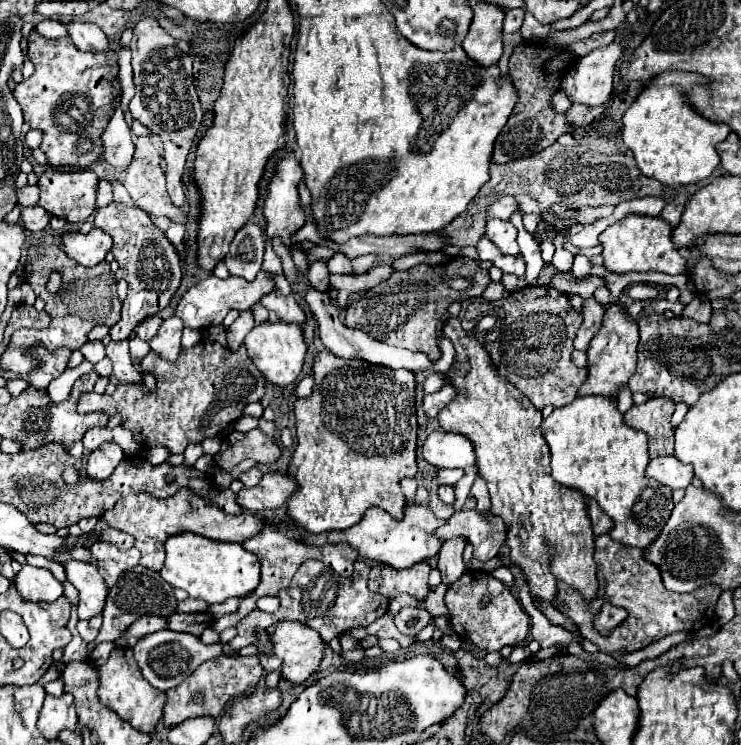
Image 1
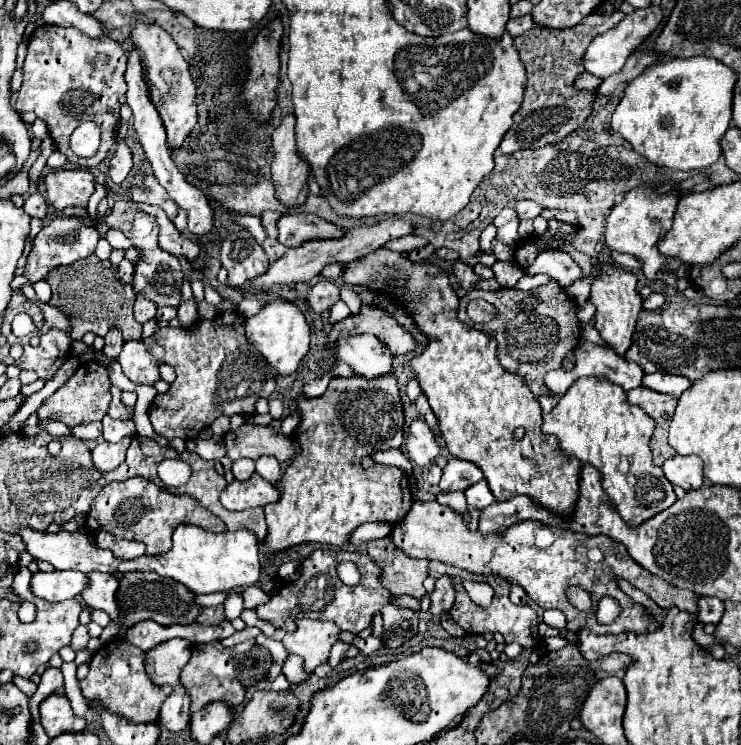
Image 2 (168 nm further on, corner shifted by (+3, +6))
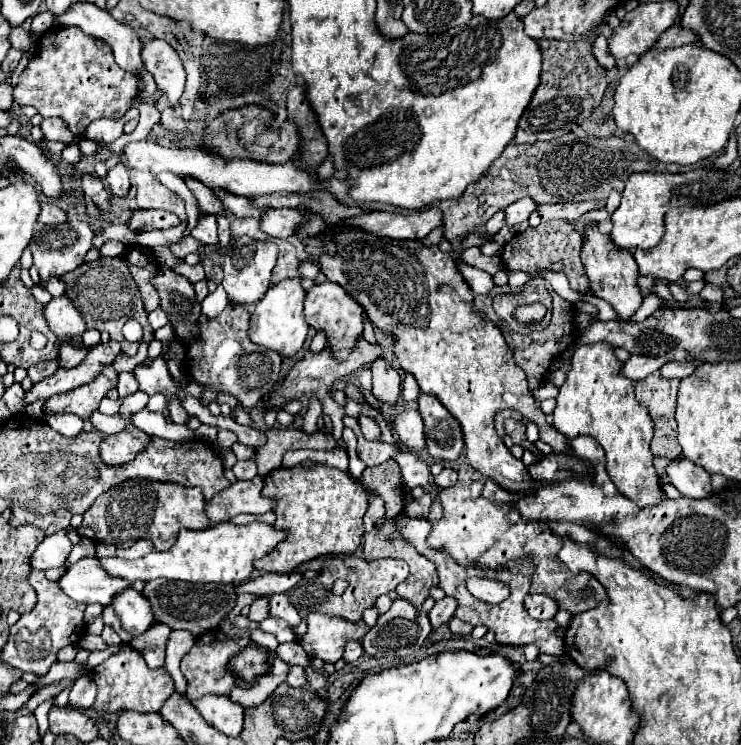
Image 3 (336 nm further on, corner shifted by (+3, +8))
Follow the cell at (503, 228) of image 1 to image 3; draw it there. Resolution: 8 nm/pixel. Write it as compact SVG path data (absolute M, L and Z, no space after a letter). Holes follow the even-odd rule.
M523 197L515 203L511 203L507 209L505 209L505 215L507 215L507 225L515 225L515 223L521 223L521 221L527 221L529 215L537 209L537 203L529 197Z

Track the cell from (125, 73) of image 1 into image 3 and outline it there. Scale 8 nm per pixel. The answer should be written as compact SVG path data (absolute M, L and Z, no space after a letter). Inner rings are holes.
M131 107L123 117L117 121L110 119L95 120L87 127L83 139L101 140L112 143L123 134L124 125L131 119L139 117L139 110Z

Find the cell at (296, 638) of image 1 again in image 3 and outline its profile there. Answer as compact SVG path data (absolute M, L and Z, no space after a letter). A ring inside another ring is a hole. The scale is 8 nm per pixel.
M311 613L307 623L309 629L303 637L299 637L299 643L311 657L317 655L327 663L339 661L343 657L345 643L351 639L359 641L369 631L365 621L351 623L347 619L321 613Z

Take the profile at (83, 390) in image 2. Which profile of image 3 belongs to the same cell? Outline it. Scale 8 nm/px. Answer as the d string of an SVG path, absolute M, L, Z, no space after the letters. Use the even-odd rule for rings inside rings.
M105 367L99 375L99 379L95 379L95 383L89 383L87 387L77 387L75 391L67 391L63 395L55 395L51 399L47 399L45 403L45 411L47 413L75 413L79 415L81 419L89 419L89 415L99 407L99 401L105 397L105 393L109 389L113 389L117 385L117 371L113 367Z

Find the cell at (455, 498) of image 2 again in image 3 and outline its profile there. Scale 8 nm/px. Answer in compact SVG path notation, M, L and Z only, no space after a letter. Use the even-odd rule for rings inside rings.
M426 493L420 499L414 499L405 507L407 516L410 518L424 518L426 519L431 511L433 498L429 493Z

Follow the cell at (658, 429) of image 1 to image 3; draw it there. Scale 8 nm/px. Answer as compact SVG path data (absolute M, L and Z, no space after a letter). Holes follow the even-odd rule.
M659 371L635 383L635 395L639 403L649 409L655 423L655 435L651 441L653 455L677 459L681 447L677 443L677 421L675 421L675 397L679 379L663 379Z

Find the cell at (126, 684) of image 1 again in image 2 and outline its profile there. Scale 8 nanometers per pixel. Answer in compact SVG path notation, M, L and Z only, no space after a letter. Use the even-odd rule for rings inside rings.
M125 641L107 643L99 649L89 661L89 675L79 683L87 701L99 699L105 709L111 713L119 713L133 723L151 723L159 719L159 711L163 701L171 695L171 685L155 685L145 673L143 667L145 653Z

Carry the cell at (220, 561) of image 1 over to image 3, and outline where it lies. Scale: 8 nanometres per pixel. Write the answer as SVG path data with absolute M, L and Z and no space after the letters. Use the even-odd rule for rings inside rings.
M219 523L201 531L181 531L177 543L169 551L151 551L143 559L127 561L119 557L101 559L103 567L111 575L119 575L129 583L151 581L151 579L171 579L171 581L189 581L189 583L243 583L253 573L253 561L271 553L279 541L287 537L287 531L275 529L267 523L251 525L233 525Z

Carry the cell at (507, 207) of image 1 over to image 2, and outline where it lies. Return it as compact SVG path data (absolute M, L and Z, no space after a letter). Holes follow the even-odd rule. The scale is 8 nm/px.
M527 199L515 201L515 211L517 211L517 217L519 219L535 219L541 209L543 209L541 205L537 205L533 201L527 201Z

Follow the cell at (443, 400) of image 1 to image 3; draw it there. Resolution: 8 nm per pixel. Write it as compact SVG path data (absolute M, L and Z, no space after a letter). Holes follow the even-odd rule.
M433 395L419 397L419 413L425 421L427 453L437 461L455 461L463 455L463 431L459 421Z

